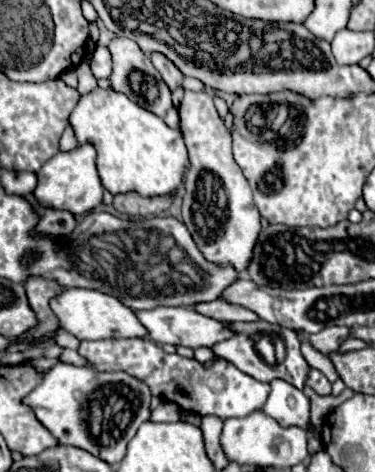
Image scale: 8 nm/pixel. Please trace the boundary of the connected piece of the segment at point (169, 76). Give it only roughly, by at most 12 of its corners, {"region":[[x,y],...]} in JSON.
{"region":[[154,52],[152,64],[174,92],[184,74],[162,54]]}

